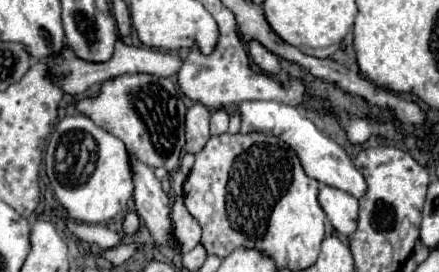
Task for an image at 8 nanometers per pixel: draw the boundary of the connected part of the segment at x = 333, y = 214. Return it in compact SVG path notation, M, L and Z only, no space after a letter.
M321 186L319 188L319 196L317 196L323 212L327 214L329 222L333 224L333 228L343 234L349 236L355 228L357 228L357 198L333 188L333 186Z

